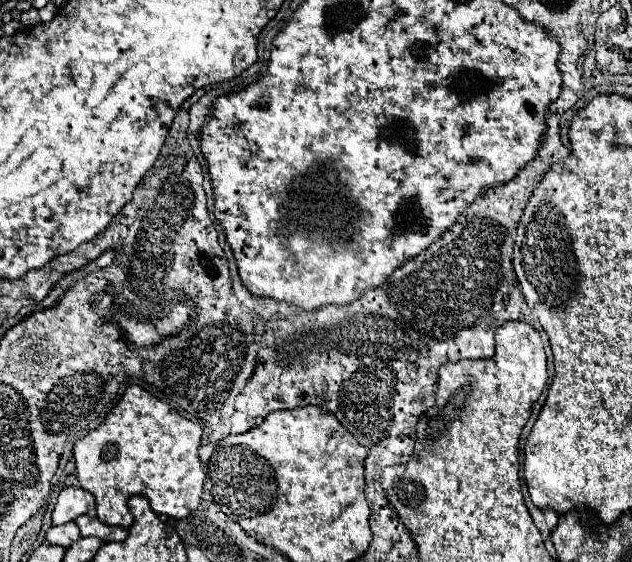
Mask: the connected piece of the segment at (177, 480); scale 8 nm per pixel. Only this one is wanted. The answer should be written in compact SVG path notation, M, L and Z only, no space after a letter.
M130 385L116 407L106 415L104 423L78 439L74 443L74 459L78 469L80 485L96 497L96 515L106 525L130 527L132 515L128 511L130 495L146 495L150 499L152 511L158 515L168 515L174 519L182 519L190 515L202 497L204 485L204 465L198 457L198 447L202 439L202 427L184 419L178 411L174 411L168 403L156 399L140 385Z

